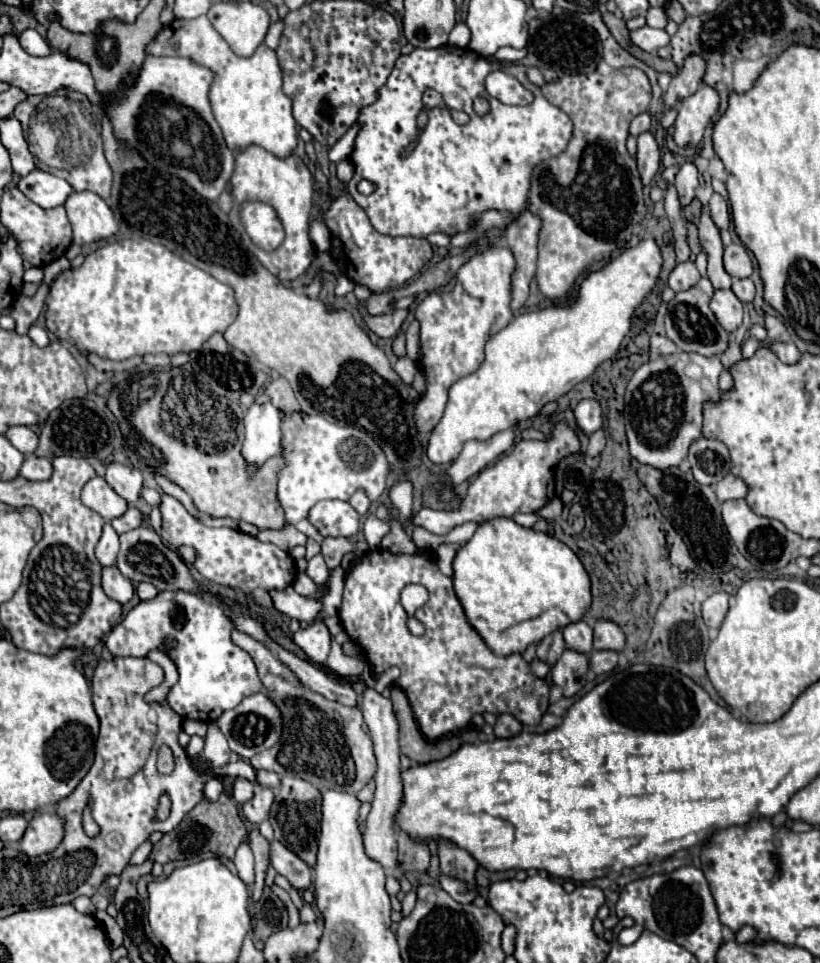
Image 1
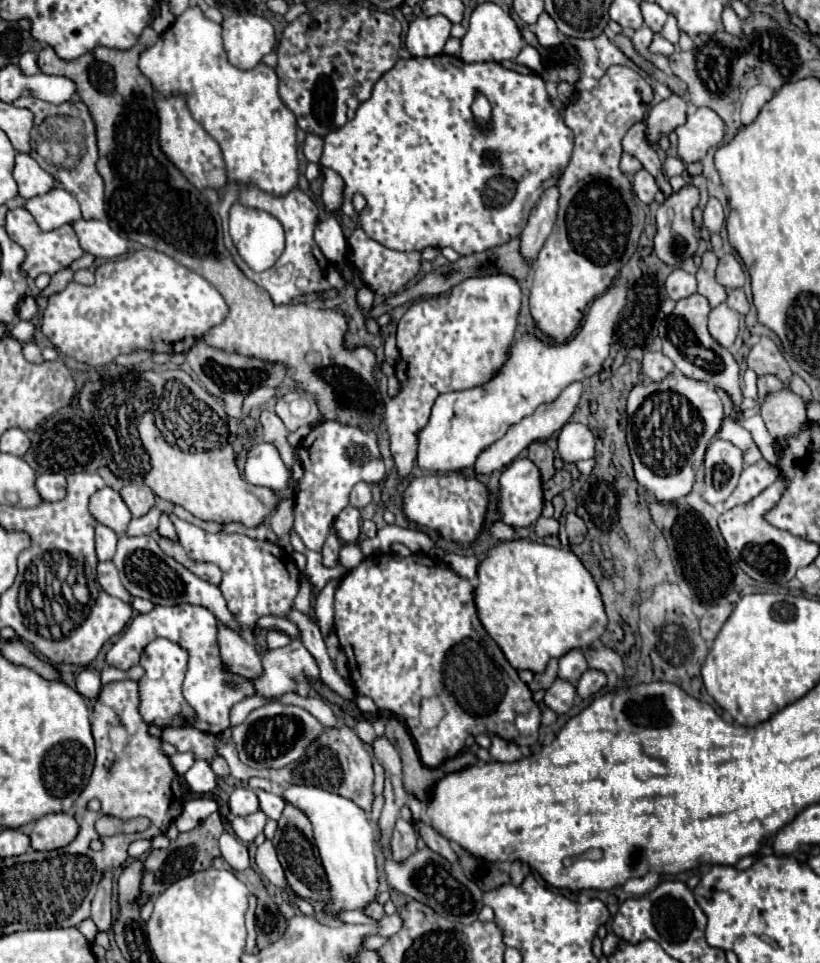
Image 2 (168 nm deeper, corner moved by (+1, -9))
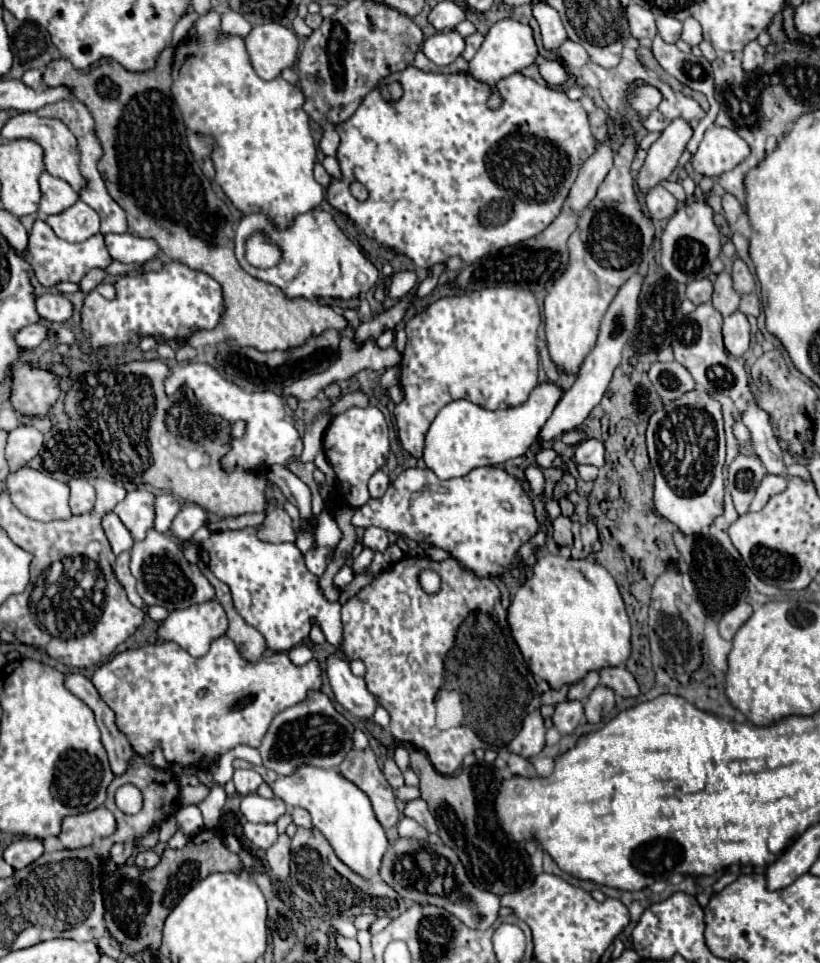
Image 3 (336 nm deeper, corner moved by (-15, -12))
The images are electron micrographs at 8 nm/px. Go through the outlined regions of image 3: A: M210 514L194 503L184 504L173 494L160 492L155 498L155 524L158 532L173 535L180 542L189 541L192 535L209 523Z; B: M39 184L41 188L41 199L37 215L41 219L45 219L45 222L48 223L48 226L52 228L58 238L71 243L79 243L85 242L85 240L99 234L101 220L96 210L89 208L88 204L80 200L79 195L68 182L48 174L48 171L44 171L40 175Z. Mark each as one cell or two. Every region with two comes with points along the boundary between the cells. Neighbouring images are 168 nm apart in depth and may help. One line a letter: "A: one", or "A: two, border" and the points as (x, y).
A: two, border (184, 504), (175, 515), (168, 530), (169, 534)
B: two, border (79, 199), (59, 214), (49, 215), (45, 219)

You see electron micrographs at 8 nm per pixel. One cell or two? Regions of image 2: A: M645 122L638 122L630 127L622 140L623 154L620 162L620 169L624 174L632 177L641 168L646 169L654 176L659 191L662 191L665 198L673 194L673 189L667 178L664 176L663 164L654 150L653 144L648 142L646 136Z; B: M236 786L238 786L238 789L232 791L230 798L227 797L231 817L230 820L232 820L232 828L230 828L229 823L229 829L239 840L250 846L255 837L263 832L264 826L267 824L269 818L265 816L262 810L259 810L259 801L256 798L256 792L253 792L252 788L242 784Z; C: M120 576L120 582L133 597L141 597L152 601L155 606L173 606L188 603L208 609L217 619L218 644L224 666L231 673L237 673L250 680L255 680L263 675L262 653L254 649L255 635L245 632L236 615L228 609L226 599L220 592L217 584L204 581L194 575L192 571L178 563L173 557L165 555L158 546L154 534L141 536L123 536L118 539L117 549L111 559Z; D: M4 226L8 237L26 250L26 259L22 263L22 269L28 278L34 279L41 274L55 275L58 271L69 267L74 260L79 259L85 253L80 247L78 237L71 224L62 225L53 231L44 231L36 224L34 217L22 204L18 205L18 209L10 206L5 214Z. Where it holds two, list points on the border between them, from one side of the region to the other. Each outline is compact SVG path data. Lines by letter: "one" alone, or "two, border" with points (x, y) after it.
A: two, border (623, 152), (632, 154), (643, 167)
B: two, border (259, 810), (245, 814), (231, 817)
C: two, border (218, 624), (232, 628), (253, 641)
D: one

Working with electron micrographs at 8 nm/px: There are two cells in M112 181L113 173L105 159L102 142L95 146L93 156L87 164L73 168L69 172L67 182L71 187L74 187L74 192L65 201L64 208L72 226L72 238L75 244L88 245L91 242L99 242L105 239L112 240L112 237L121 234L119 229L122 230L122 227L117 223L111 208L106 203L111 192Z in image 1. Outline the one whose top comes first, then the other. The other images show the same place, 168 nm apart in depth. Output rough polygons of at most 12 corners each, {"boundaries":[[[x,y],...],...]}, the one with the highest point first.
{"boundaries":[[[102,142],[67,178],[74,192],[109,198],[113,173]],[[93,192],[64,205],[75,244],[121,234],[111,208]]]}

